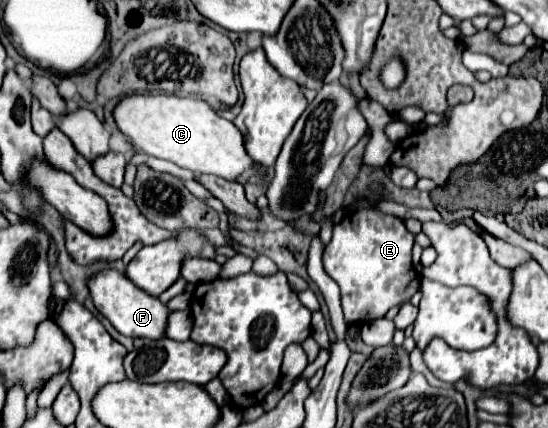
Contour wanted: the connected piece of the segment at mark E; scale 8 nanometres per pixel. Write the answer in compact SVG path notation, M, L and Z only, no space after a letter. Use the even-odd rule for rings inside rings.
M358 210L334 226L330 244L324 250L324 268L342 292L342 308L348 324L362 324L382 318L392 306L410 300L420 286L420 274L412 264L412 234L396 216L382 216L378 210Z

